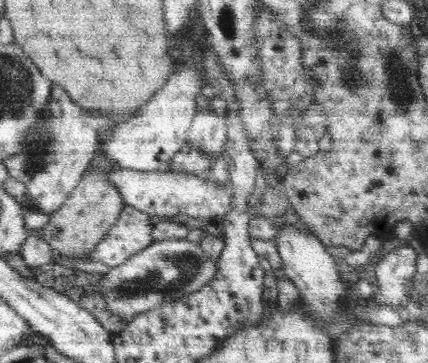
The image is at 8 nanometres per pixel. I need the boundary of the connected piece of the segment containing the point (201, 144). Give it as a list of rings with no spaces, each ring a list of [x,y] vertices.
[[[211,108],[199,109],[187,132],[187,144],[199,148],[210,159],[220,157],[227,141],[224,117]]]

